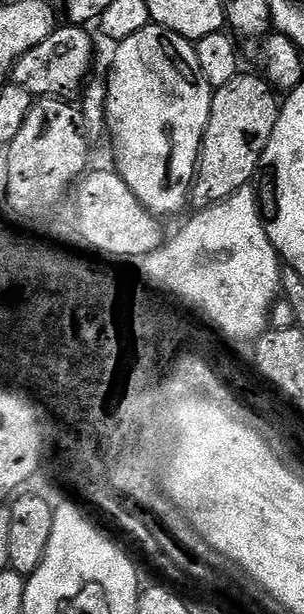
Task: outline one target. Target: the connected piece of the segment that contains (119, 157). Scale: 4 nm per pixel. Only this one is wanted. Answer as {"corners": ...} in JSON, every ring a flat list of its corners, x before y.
{"corners":[[144,27,135,37,120,40,116,47,105,93,105,121,107,132,113,138,115,170,152,215,173,215,183,210,185,203,187,207,191,195,215,88,203,77,203,69,199,69,196,46,165,27]]}

